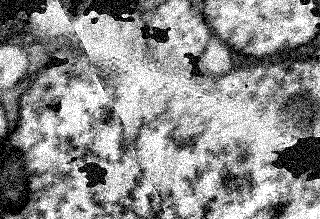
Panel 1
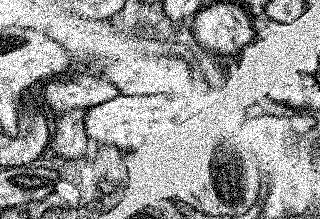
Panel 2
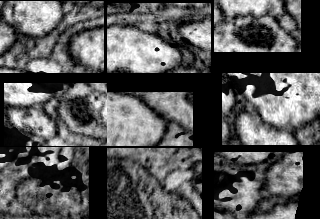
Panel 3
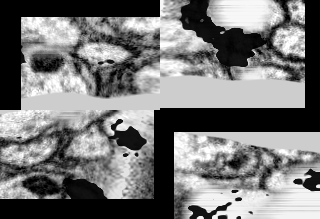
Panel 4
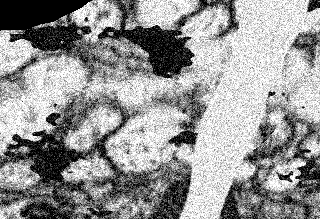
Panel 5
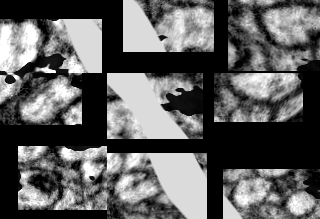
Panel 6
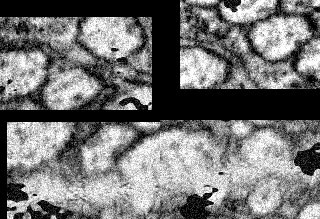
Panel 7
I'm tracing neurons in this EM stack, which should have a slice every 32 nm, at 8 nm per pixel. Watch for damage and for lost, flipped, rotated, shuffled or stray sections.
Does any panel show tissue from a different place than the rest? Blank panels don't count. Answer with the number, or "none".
1

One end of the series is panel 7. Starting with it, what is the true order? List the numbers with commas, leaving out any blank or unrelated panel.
7, 6, 5, 4, 3, 2

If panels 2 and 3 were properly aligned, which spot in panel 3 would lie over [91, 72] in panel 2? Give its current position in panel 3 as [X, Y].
[188, 62]

